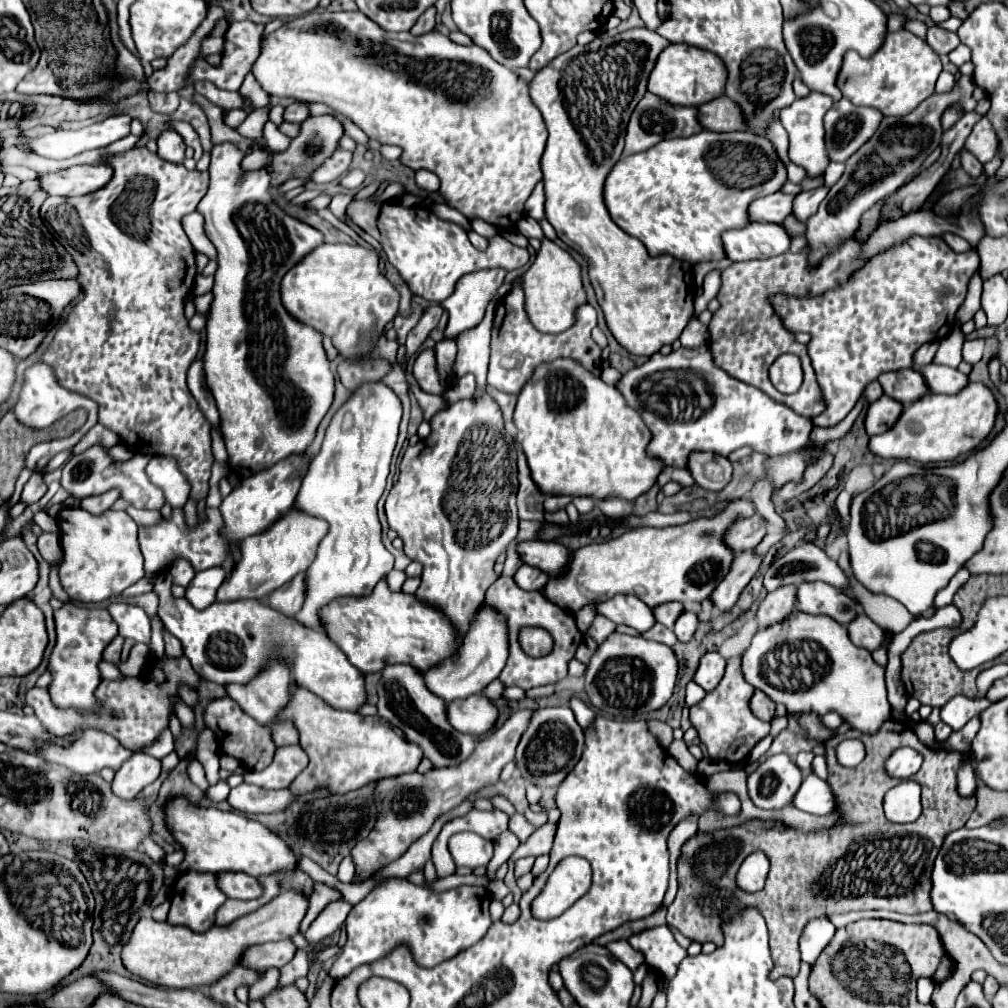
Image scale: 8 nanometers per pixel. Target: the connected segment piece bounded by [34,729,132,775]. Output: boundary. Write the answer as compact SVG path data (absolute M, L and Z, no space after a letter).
M86 729L70 747L38 745L34 753L80 775L100 773L104 767L120 769L132 755L132 751L124 749L116 737L110 737L110 733L102 733L100 729Z

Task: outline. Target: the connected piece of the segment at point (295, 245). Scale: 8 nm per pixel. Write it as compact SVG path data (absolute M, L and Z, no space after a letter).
M222 143L222 145L214 145L212 149L212 161L210 161L210 189L204 195L204 199L198 205L198 211L204 215L206 219L206 235L210 237L210 241L214 243L214 247L218 249L218 271L214 275L214 301L210 305L210 317L206 323L206 383L208 389L212 391L218 411L220 411L220 419L222 419L222 437L228 449L228 463L230 469L234 469L236 475L250 477L262 469L270 469L274 463L290 457L290 455L304 455L306 449L310 447L310 443L316 437L316 429L320 425L320 421L324 419L324 415L328 413L332 401L334 401L334 375L330 371L330 363L326 359L326 351L322 347L322 335L316 329L310 329L308 325L302 325L298 319L290 317L290 313L286 313L286 307L282 305L280 299L280 283L282 277L286 275L288 269L292 269L298 261L302 261L308 253L312 253L316 247L322 245L322 233L290 215L286 215L270 197L270 175L268 171L244 171L240 167L244 153L234 147L232 143Z

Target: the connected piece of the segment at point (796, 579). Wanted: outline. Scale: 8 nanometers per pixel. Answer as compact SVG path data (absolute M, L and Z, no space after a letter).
M804 543L788 551L784 557L774 561L766 575L766 591L774 591L780 585L800 585L804 581L826 581L838 589L850 591L848 575L814 543Z

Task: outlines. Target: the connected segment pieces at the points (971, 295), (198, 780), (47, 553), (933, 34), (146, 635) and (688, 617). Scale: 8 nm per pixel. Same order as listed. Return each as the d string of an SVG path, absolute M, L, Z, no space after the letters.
M976 273L976 277L970 281L968 297L966 297L966 301L962 303L962 309L958 309L958 313L956 313L958 325L970 321L970 319L974 317L974 313L980 309L980 295L982 295L982 279L980 279L980 275Z
M194 759L188 761L188 777L190 777L192 783L196 783L202 791L206 791L208 781L206 781L206 777L204 777L204 769L202 769L202 765L200 765L198 761L194 761Z
M42 533L38 537L38 549L40 549L40 555L52 567L60 567L60 563L62 563L62 549L60 549L58 533Z
M932 25L928 29L928 37L926 37L928 45L938 53L938 55L948 55L950 51L954 51L960 45L960 39L956 33L950 33L938 25Z
M114 603L108 607L110 615L118 623L120 635L140 643L150 643L150 617L136 605Z
M684 609L684 613L680 613L678 621L674 623L674 633L676 633L678 641L686 643L686 641L690 641L690 637L694 635L696 627L698 627L696 615L694 615L692 611L686 611L686 609Z

